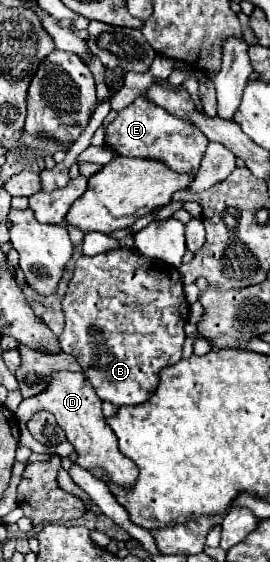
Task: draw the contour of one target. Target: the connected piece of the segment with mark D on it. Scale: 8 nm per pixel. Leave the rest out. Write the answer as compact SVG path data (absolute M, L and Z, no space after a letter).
M82 372L54 374L48 388L42 394L26 398L18 406L16 416L22 424L26 424L40 410L54 414L58 426L66 432L68 442L72 444L78 454L78 458L76 458L78 466L82 466L86 470L100 468L104 472L104 476L108 476L108 480L116 486L122 486L122 488L134 486L134 480L138 480L138 466L118 450L118 438L112 432L112 428L106 424L106 418L102 414L102 400L94 394L94 388L90 386L88 378Z

